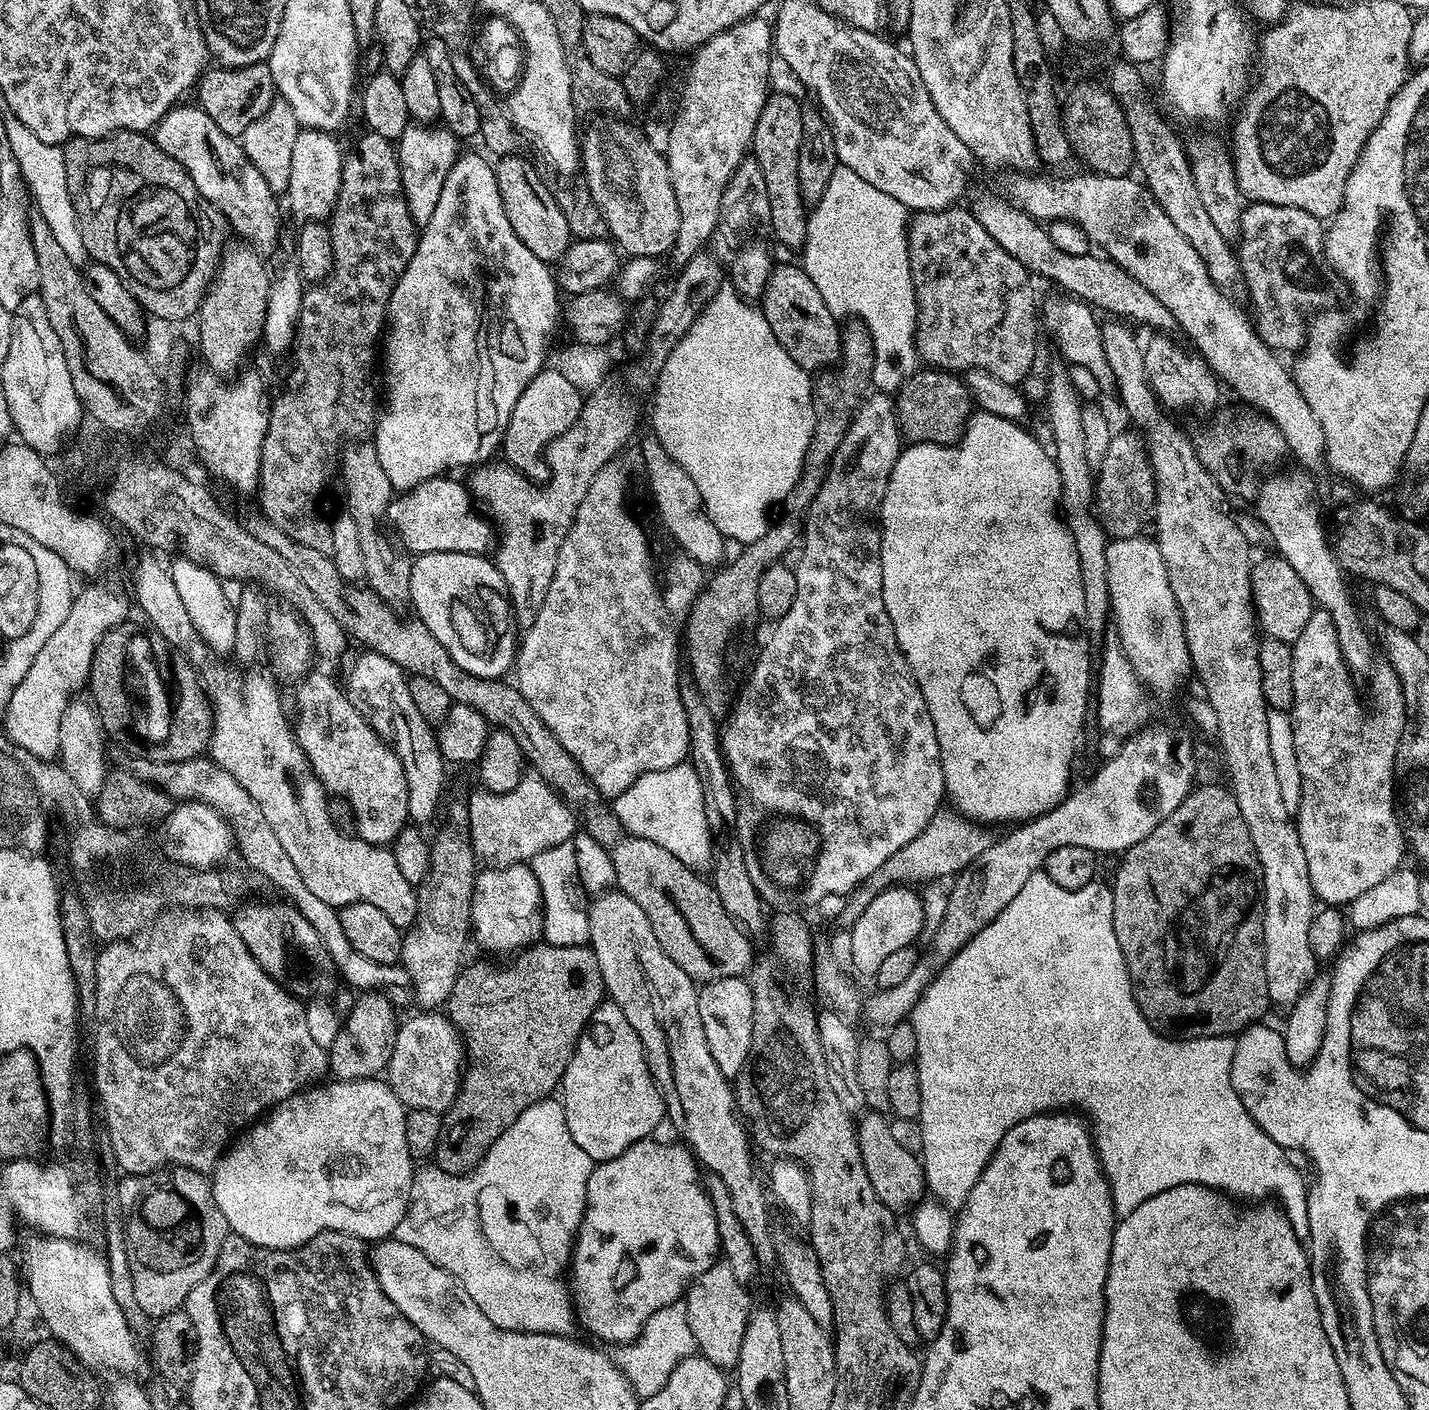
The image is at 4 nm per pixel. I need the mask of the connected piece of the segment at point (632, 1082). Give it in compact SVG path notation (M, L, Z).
M605 1002L596 1007L592 1021L585 1028L576 1043L574 1054L564 1071L562 1081L562 1103L566 1114L566 1126L570 1126L570 1138L578 1142L578 1146L594 1162L603 1162L618 1158L632 1144L649 1139L652 1131L666 1116L664 1097L661 1096L656 1080L648 1069L648 1059L642 1046L642 1038L634 1034L634 1026L626 1022L626 1014L618 1005Z

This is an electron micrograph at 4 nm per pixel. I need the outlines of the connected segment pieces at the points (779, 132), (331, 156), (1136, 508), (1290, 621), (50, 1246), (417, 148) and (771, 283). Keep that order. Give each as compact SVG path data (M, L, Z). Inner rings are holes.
M773 91L765 100L762 114L752 131L750 152L758 166L762 166L762 178L766 178L766 194L770 198L768 220L772 232L786 247L796 250L803 249L806 242L809 218L798 186L798 158L803 141L801 101L796 101L788 92Z
M301 129L294 140L290 182L286 196L290 210L299 223L325 221L336 206L340 194L344 153L331 133Z
M1117 431L1109 442L1102 466L1094 474L1094 511L1109 537L1125 540L1131 536L1141 535L1144 523L1149 523L1156 507L1156 474L1152 470L1152 463L1148 461L1146 444L1132 432Z
M1271 554L1265 560L1260 560L1251 565L1250 583L1252 585L1251 605L1254 609L1255 619L1258 621L1258 628L1264 631L1263 635L1269 640L1277 640L1278 642L1286 642L1287 644L1295 644L1298 638L1302 638L1302 630L1306 630L1306 622L1310 622L1314 611L1314 601L1312 599L1311 590L1307 588L1302 578L1298 576L1290 564L1284 560L1279 554Z
M32 1234L24 1244L24 1264L22 1260L22 1276L26 1281L26 1292L36 1299L36 1308L49 1328L51 1335L60 1343L71 1348L72 1353L93 1370L107 1365L104 1356L104 1344L112 1344L116 1352L124 1352L128 1348L128 1332L131 1326L127 1324L122 1310L114 1300L111 1289L111 1270L103 1255L98 1256L88 1248L79 1248L76 1240L60 1240L57 1236Z
M415 122L405 126L403 134L398 139L400 181L406 206L416 225L428 224L433 217L434 210L438 207L438 198L442 194L442 186L446 186L446 174L450 174L461 155L460 144L461 141L456 135L443 126L425 126Z
M792 264L773 267L765 284L762 311L782 350L786 350L786 354L790 354L790 358L794 358L794 362L798 362L805 372L816 374L831 369L839 361L842 328L836 325L839 324L838 317L830 310L830 306L826 306L826 302L822 302L818 286L810 282L803 267L796 265L795 268Z

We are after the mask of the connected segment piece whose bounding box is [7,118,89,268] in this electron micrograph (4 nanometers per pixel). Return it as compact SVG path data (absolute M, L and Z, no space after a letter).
M12 118L7 121L7 137L10 138L12 152L19 162L20 172L40 215L50 227L50 232L61 244L62 250L70 258L70 262L79 268L85 267L89 261L82 234L80 234L77 215L66 185L65 156L63 149L57 145L46 144L21 120Z

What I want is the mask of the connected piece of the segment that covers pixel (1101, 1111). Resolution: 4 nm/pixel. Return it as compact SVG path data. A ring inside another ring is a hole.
M1043 870L1035 872L1019 891L1018 896L988 925L979 929L972 940L947 961L949 964L945 966L944 973L928 989L924 988L921 991L920 999L912 1007L910 1026L916 1035L914 1063L922 1094L922 1106L918 1117L922 1130L919 1155L922 1157L927 1191L949 1210L963 1208L970 1190L974 1190L974 1182L978 1182L982 1170L986 1170L1002 1138L1006 1138L1012 1127L1026 1118L1039 1116L1049 1110L1081 1108L1076 1110L1085 1117L1089 1116L1087 1119L1090 1121L1096 1155L1100 1158L1100 1166L1108 1180L1112 1209L1116 1211L1117 1217L1130 1215L1142 1202L1154 1198L1154 1194L1165 1192L1174 1186L1197 1184L1202 1188L1227 1194L1229 1197L1241 1196L1242 1199L1248 1200L1244 1202L1260 1202L1265 1198L1275 1198L1284 1215L1292 1223L1294 1234L1303 1237L1308 1227L1306 1180L1300 1177L1299 1170L1284 1157L1287 1156L1285 1149L1270 1139L1256 1125L1254 1118L1250 1118L1246 1106L1242 1106L1242 1098L1238 1098L1232 1085L1235 1039L1231 1036L1199 1036L1193 1040L1169 1038L1154 1032L1145 1022L1144 1015L1140 1013L1137 997L1132 995L1128 967L1122 958L1118 938L1114 934L1112 889L1107 883L1100 883L1093 882L1076 891L1062 890L1060 886L1050 882L1050 878Z

